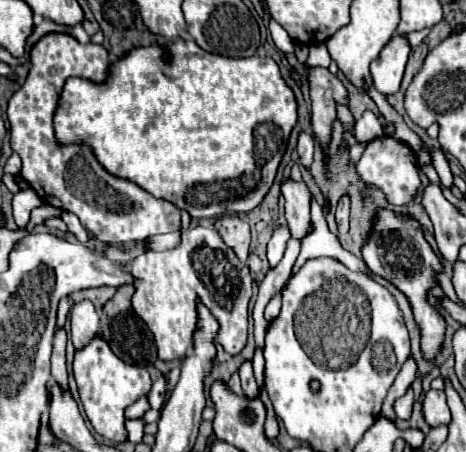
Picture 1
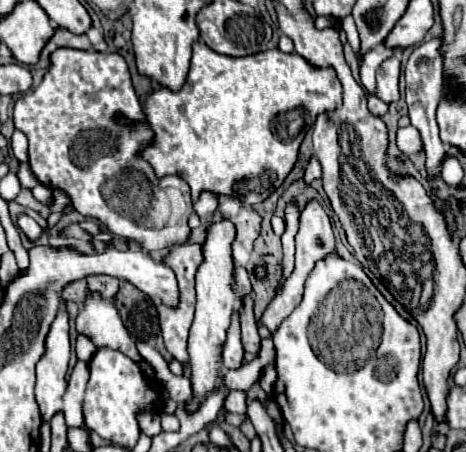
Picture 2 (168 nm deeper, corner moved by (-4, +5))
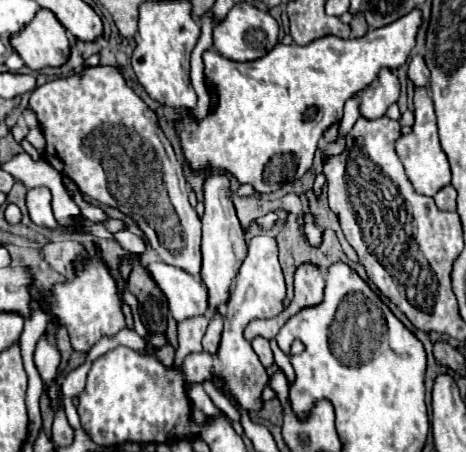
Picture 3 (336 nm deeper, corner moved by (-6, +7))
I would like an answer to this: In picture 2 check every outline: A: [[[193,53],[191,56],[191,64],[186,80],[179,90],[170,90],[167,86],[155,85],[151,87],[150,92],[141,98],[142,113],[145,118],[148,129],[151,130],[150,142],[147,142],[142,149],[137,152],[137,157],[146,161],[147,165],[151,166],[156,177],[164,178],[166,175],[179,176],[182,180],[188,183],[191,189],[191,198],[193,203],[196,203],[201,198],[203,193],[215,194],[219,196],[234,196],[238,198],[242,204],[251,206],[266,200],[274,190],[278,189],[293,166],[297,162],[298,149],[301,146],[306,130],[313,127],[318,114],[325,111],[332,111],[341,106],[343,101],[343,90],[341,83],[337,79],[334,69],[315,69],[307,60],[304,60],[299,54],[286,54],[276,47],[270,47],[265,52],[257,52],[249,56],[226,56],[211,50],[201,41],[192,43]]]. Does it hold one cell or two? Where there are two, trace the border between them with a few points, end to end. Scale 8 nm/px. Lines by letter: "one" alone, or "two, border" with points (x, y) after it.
A: one

